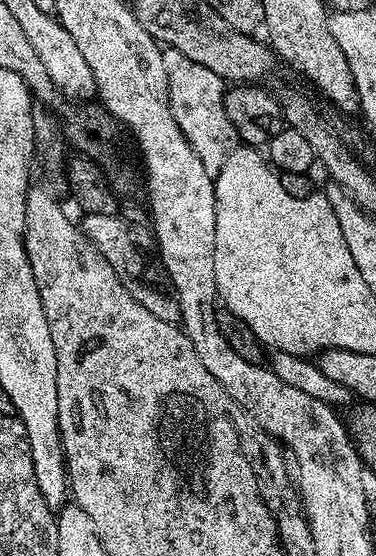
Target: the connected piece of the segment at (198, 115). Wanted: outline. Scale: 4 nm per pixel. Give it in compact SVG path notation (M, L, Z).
M176 49L164 50L163 63L166 67L168 104L180 131L186 136L192 150L202 160L203 168L215 175L225 162L226 156L239 145L239 131L226 116L223 93L226 83L210 68L197 64Z

